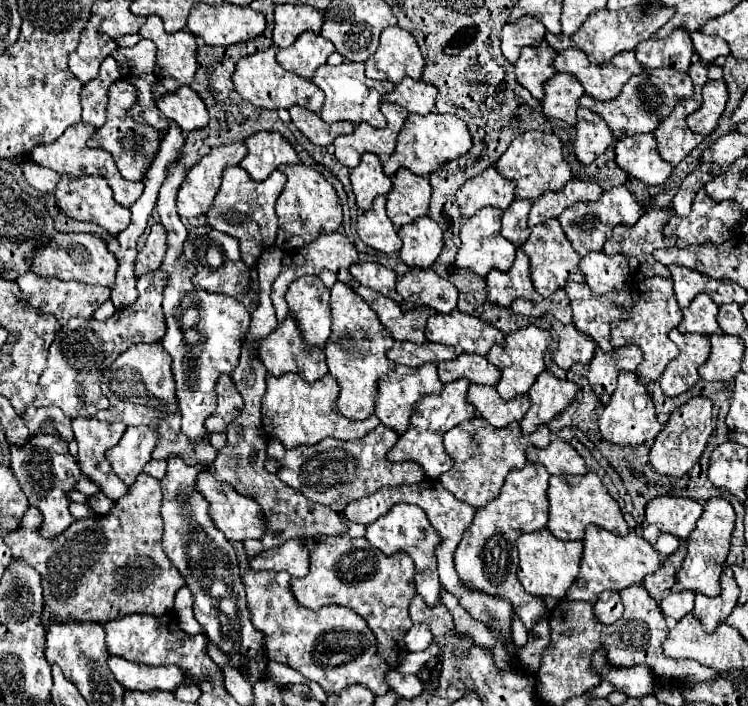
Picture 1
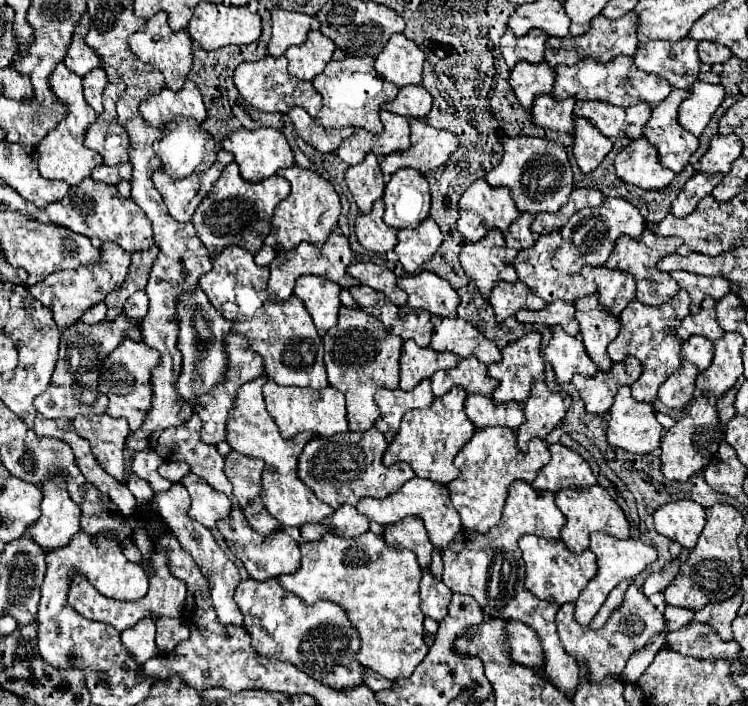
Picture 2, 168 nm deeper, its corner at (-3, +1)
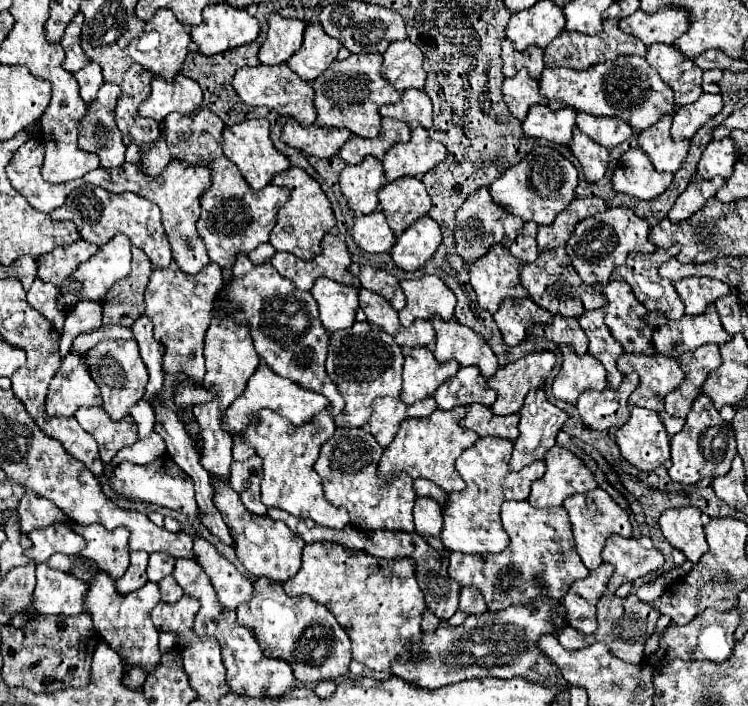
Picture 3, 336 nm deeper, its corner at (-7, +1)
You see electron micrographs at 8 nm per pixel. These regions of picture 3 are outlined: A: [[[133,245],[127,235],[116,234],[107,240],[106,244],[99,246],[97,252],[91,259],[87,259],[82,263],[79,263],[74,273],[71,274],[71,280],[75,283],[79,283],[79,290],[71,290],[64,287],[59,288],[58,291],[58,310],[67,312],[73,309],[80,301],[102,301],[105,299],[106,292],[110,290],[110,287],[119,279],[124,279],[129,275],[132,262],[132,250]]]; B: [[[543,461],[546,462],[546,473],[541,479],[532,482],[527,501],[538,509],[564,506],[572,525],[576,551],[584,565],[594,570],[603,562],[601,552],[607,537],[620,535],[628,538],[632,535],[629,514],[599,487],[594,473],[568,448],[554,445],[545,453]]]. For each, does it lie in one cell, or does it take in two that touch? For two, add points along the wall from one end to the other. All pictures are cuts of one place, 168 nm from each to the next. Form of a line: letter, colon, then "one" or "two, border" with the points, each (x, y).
A: one
B: two, border (598, 486), (591, 490), (571, 494), (563, 502), (563, 505)

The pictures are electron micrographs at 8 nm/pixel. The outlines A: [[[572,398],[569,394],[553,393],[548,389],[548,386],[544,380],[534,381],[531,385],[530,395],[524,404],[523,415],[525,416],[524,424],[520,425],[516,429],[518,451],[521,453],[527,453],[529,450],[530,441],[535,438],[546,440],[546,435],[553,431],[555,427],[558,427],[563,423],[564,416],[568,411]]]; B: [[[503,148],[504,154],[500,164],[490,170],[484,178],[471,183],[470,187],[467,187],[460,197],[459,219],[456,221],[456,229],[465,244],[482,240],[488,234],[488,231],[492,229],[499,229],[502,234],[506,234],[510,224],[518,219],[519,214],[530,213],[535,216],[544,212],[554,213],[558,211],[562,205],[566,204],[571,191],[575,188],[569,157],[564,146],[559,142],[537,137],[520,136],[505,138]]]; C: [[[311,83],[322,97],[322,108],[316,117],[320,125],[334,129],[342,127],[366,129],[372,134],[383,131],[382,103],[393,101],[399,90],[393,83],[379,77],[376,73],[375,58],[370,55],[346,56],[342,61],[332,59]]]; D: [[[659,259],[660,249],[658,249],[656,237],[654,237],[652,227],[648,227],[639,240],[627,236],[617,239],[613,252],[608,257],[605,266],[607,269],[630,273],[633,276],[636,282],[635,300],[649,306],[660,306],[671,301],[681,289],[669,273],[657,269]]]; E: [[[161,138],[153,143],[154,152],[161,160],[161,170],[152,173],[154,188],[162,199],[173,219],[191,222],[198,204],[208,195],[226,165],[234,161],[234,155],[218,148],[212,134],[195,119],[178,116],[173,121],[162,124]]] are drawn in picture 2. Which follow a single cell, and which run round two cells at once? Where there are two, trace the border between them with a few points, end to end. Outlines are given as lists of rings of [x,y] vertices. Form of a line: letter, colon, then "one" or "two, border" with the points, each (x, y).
A: one
B: two, border (483, 179), (491, 186), (505, 186), (519, 213)
C: one
D: one
E: two, border (218, 148), (214, 161), (200, 172), (193, 172), (186, 176), (175, 178), (161, 170)

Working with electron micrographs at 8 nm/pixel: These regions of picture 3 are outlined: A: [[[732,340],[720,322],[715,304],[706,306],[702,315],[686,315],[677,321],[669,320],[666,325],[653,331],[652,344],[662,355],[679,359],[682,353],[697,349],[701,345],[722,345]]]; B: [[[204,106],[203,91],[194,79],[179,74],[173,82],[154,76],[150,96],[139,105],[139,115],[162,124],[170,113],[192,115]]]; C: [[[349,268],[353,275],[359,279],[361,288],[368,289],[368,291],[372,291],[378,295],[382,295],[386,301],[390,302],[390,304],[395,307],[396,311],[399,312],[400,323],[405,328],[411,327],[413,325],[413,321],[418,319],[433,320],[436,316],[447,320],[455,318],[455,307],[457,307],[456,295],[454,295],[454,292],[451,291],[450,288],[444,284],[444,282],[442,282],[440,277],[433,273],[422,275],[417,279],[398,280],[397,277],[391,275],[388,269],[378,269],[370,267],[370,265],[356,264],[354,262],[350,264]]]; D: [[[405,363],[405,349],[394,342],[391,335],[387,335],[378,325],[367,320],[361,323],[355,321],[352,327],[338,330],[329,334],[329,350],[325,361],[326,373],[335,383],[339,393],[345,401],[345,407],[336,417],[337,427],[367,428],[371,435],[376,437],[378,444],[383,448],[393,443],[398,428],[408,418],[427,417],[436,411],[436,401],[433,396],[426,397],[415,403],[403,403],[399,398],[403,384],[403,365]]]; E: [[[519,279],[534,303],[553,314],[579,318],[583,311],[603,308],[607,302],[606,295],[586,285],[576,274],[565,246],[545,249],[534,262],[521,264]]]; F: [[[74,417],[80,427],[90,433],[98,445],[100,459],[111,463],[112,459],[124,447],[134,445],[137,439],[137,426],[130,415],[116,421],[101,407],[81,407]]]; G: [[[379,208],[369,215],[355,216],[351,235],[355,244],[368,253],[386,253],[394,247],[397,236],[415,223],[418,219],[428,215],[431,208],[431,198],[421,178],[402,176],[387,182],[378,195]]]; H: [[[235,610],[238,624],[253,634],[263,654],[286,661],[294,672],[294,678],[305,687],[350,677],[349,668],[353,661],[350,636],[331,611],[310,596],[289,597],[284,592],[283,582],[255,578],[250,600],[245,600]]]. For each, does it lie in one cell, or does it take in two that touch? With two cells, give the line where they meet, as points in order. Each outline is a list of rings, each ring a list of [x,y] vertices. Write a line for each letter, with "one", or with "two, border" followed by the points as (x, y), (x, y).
A: one
B: one
C: two, border (399, 280), (398, 282), (405, 297), (405, 304), (398, 311)
D: two, border (398, 397), (388, 395), (377, 397), (371, 403), (372, 413), (366, 427)
E: one
F: one
G: two, border (380, 207), (389, 228), (396, 236)
H: one

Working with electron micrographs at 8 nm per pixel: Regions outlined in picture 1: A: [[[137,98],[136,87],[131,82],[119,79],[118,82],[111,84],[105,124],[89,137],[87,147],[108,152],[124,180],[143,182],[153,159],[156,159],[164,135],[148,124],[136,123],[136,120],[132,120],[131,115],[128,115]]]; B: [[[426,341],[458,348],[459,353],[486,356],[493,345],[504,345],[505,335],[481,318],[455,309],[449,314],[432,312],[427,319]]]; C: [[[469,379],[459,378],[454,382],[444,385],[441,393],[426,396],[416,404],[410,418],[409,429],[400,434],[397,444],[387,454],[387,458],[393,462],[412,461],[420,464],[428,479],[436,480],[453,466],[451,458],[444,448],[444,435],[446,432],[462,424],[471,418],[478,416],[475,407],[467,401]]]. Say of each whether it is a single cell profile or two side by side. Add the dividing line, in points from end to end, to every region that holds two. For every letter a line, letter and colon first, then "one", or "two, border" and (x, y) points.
A: one
B: one
C: one

